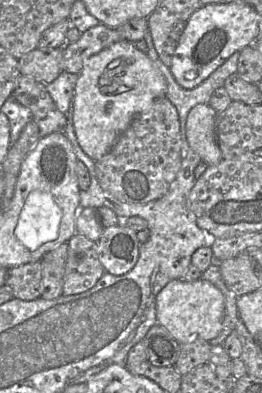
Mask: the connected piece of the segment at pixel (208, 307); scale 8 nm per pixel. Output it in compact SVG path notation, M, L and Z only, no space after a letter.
M183 279L170 281L156 297L156 319L180 344L197 339L210 341L222 329L225 301L222 292L211 282L198 279L186 282Z

